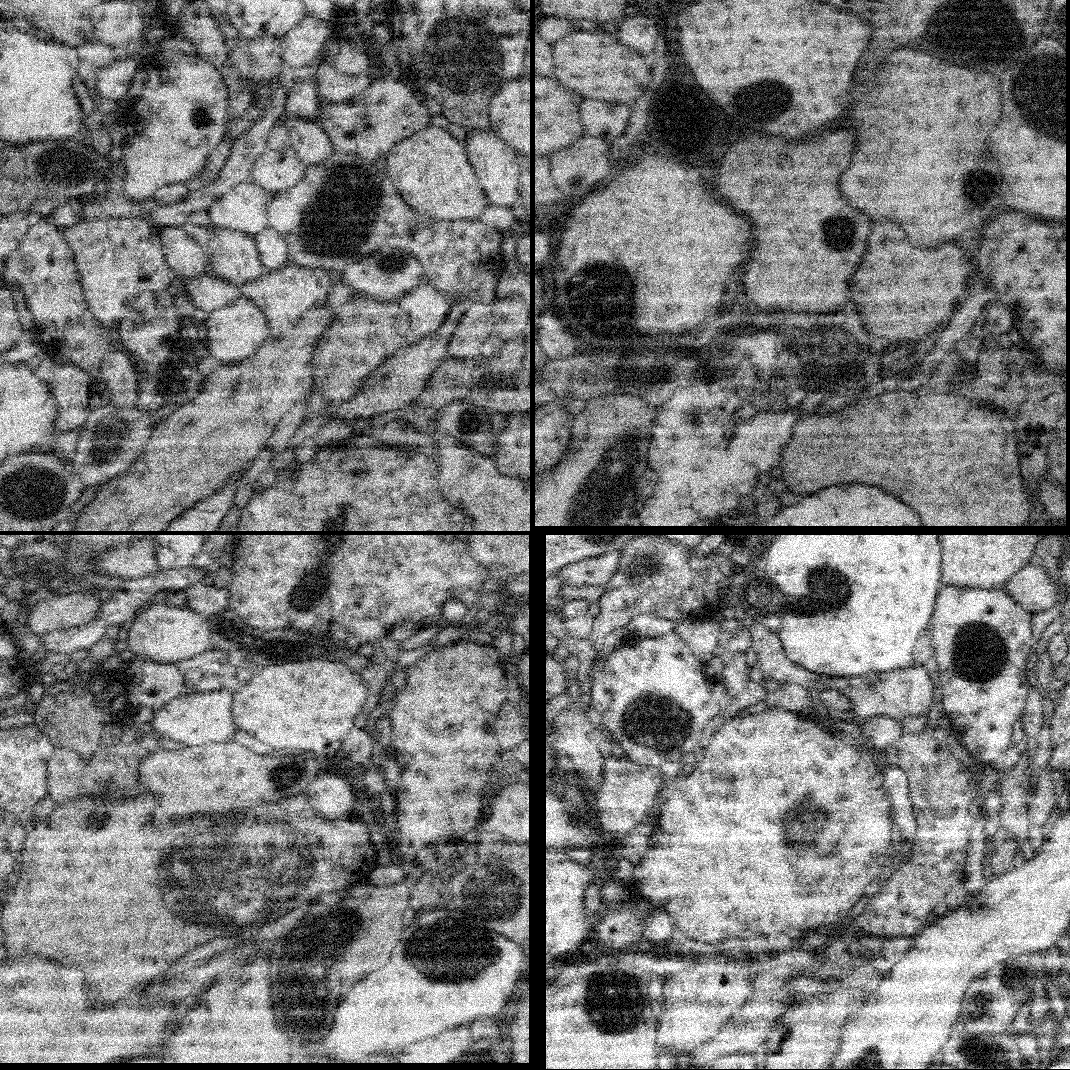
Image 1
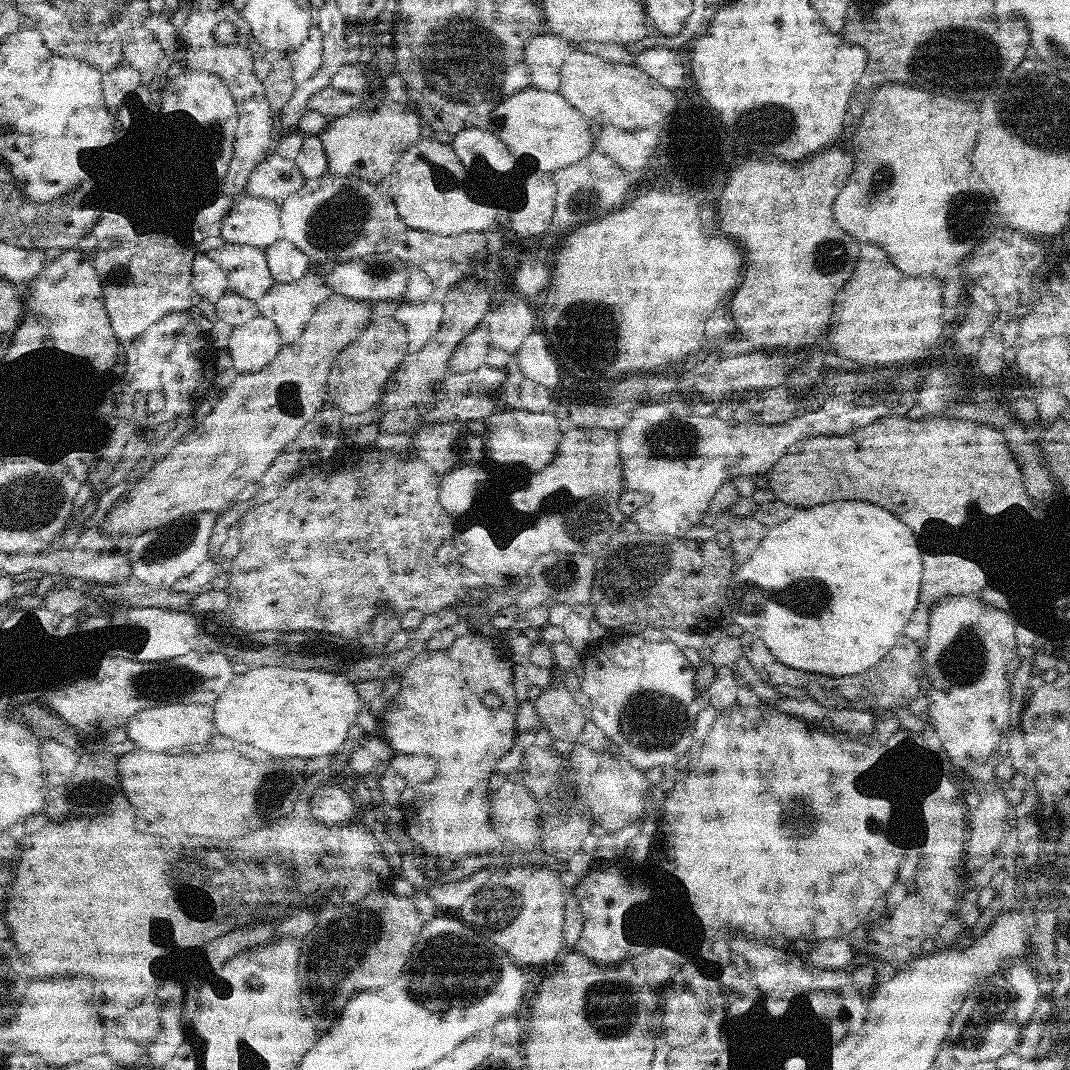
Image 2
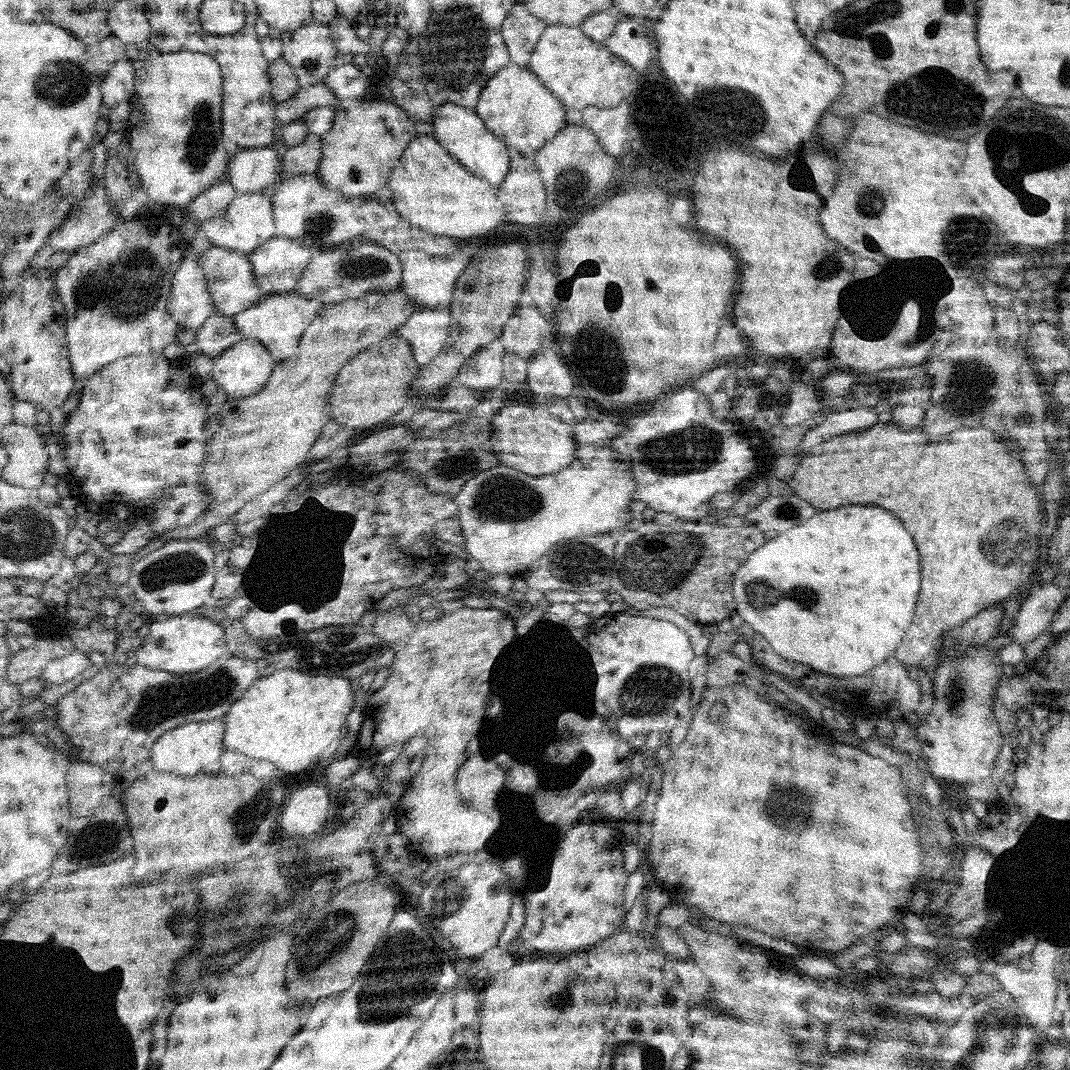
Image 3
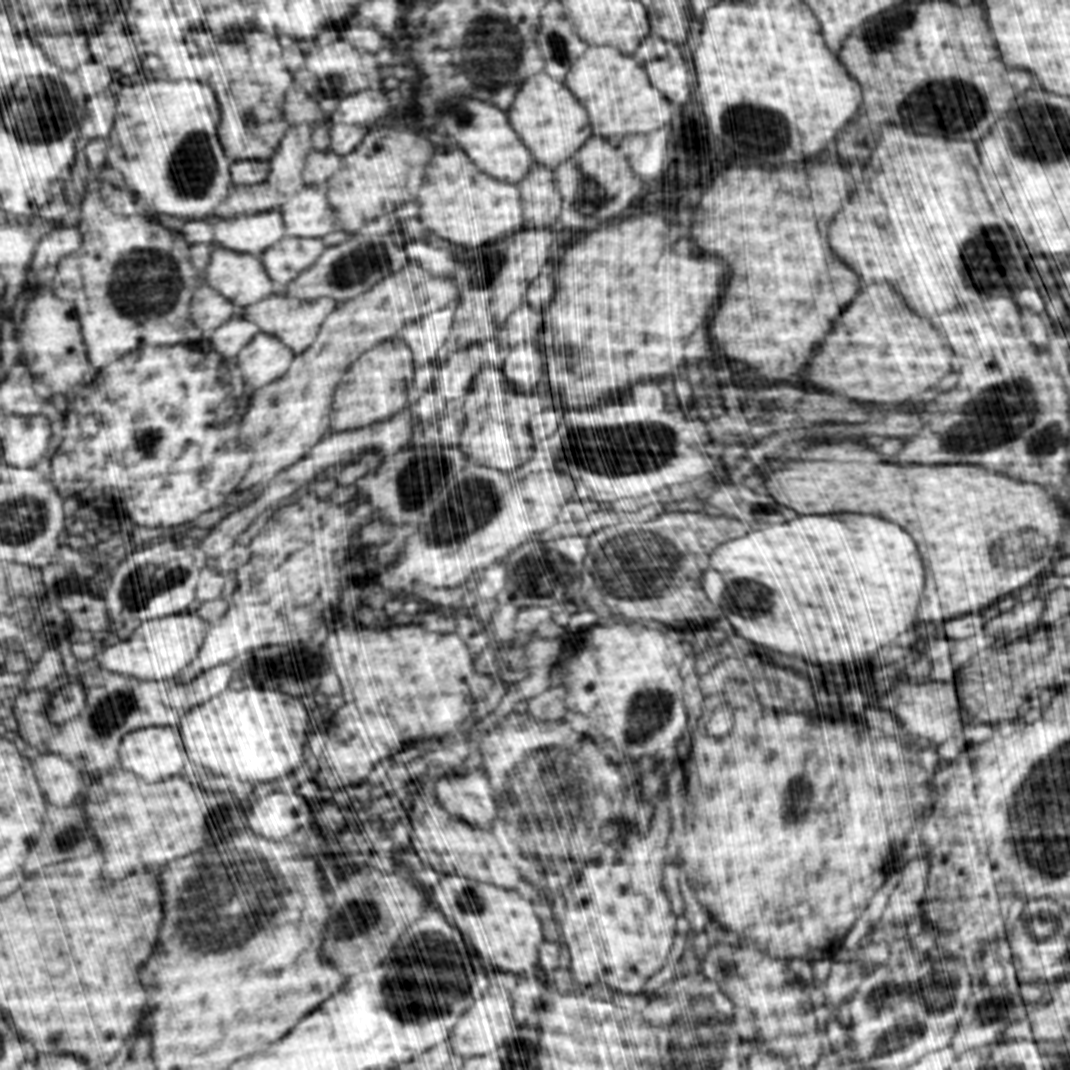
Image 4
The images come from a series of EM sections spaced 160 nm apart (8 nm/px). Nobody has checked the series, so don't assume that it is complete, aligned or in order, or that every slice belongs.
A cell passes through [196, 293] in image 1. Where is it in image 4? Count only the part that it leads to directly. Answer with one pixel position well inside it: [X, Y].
[231, 337]

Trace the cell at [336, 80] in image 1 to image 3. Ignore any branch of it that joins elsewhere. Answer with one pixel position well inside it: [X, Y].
[318, 94]

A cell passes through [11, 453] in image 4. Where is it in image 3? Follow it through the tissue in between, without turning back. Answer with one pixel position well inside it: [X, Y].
[24, 444]

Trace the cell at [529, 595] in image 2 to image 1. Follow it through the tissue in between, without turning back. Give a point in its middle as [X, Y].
[599, 570]

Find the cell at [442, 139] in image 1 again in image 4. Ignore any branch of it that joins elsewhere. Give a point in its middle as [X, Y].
[462, 205]

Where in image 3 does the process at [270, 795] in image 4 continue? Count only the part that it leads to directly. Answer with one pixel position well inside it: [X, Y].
[308, 810]

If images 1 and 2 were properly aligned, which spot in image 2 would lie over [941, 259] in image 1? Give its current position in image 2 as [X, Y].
[936, 273]

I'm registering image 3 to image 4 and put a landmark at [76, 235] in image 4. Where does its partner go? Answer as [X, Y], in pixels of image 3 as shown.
[74, 233]

